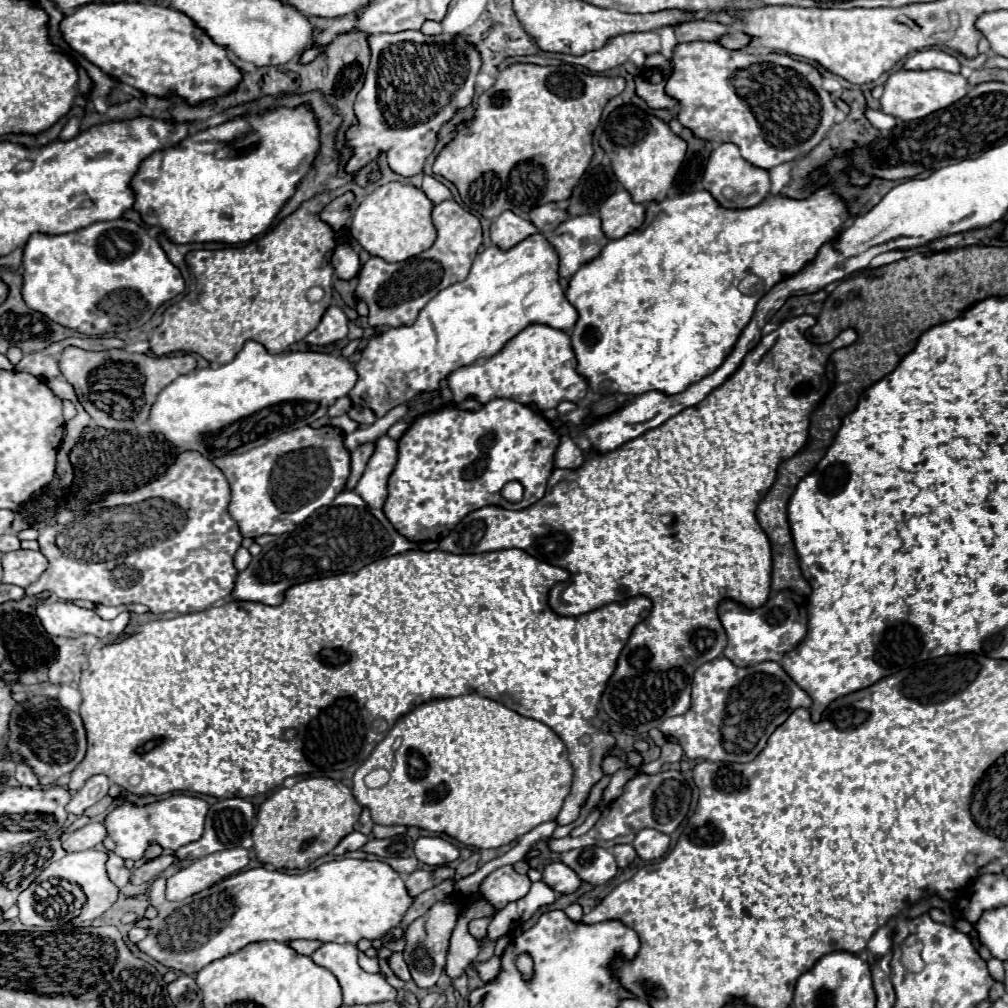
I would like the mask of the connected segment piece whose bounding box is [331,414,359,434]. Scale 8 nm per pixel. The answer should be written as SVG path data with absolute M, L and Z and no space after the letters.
M343 414L343 416L339 416L339 418L331 418L331 424L337 426L337 428L341 428L345 434L351 434L351 432L355 432L355 430L359 428L359 424L353 422L347 414Z

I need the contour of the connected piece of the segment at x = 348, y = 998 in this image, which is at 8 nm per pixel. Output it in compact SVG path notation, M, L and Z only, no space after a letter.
M327 942L323 944L323 948L319 948L317 952L313 952L313 962L331 970L335 974L335 978L339 980L341 988L343 988L343 1004L347 1006L355 1006L355 1004L379 1004L379 1002L387 1002L387 1000L395 1000L397 998L397 990L393 986L387 984L387 980L379 974L369 974L365 972L359 962L357 962L357 946L355 944L333 944Z

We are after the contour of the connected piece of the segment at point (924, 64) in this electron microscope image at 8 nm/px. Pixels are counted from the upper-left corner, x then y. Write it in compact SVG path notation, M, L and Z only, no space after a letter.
M921 50L915 52L913 56L909 56L903 64L905 70L945 70L945 72L959 72L959 62L957 58L953 58L951 54L943 52L943 50Z

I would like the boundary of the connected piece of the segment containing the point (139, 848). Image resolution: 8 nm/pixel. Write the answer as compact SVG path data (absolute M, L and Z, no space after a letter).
M177 794L167 800L161 800L159 804L137 808L131 804L121 804L117 810L113 810L107 820L107 832L115 842L115 854L121 858L131 858L131 860L141 860L145 856L145 850L149 844L159 844L163 850L179 850L185 844L191 844L199 840L203 834L203 824L207 816L207 802L199 796L185 796Z

